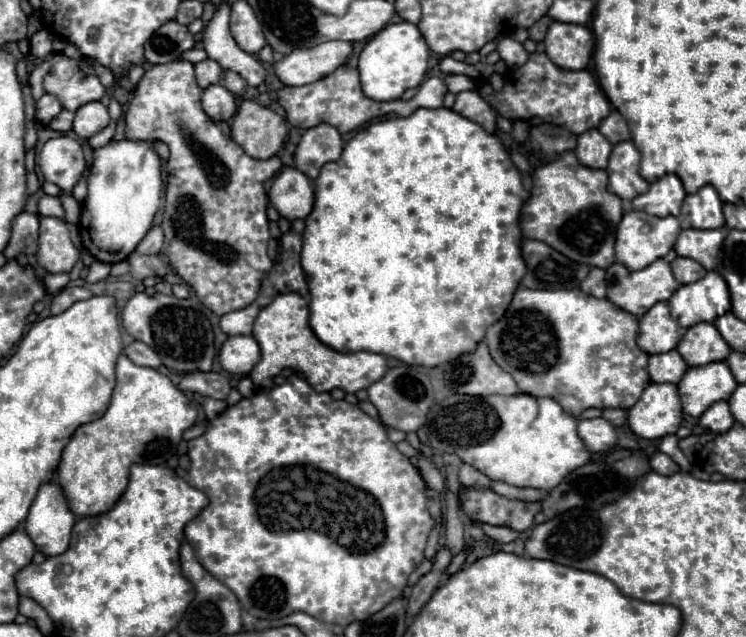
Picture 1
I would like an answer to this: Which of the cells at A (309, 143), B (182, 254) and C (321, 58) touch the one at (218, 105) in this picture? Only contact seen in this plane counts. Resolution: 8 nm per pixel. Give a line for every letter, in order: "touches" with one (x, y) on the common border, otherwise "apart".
A: apart
B: touches (206, 114)
C: apart

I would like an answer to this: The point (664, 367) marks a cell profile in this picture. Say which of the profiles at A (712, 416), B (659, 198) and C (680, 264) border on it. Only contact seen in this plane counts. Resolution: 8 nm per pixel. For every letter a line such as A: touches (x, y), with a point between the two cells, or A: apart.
A: apart
B: apart
C: apart

